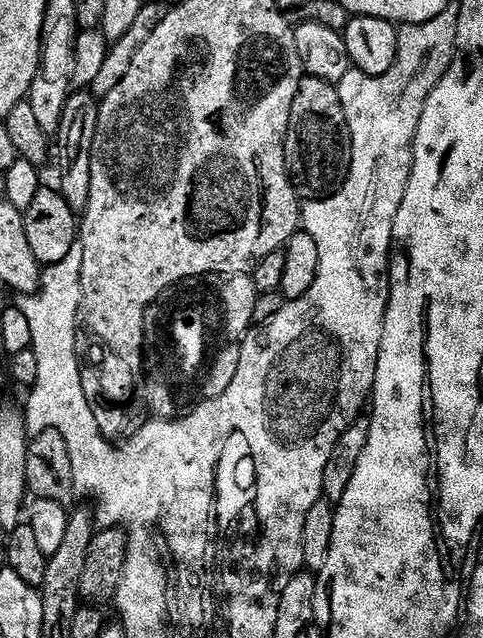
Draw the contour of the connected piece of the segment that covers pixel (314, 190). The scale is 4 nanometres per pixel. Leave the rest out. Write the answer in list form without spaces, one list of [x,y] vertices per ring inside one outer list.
[[[303,77],[298,85],[296,100],[292,100],[284,152],[290,182],[303,199],[327,197],[346,181],[349,176],[350,134],[335,83]]]

